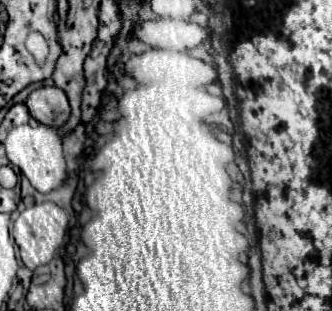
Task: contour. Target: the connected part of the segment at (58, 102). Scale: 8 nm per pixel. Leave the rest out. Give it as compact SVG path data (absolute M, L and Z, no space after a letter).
M42 86L34 90L28 96L26 106L32 118L36 118L40 124L54 126L54 128L60 128L62 124L66 124L70 116L70 104L66 94L54 86Z

